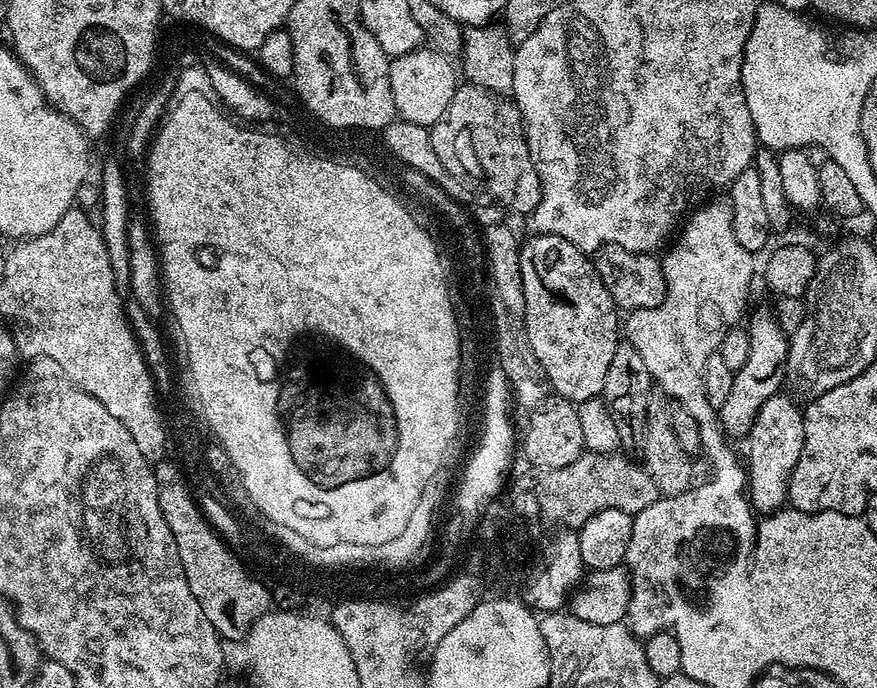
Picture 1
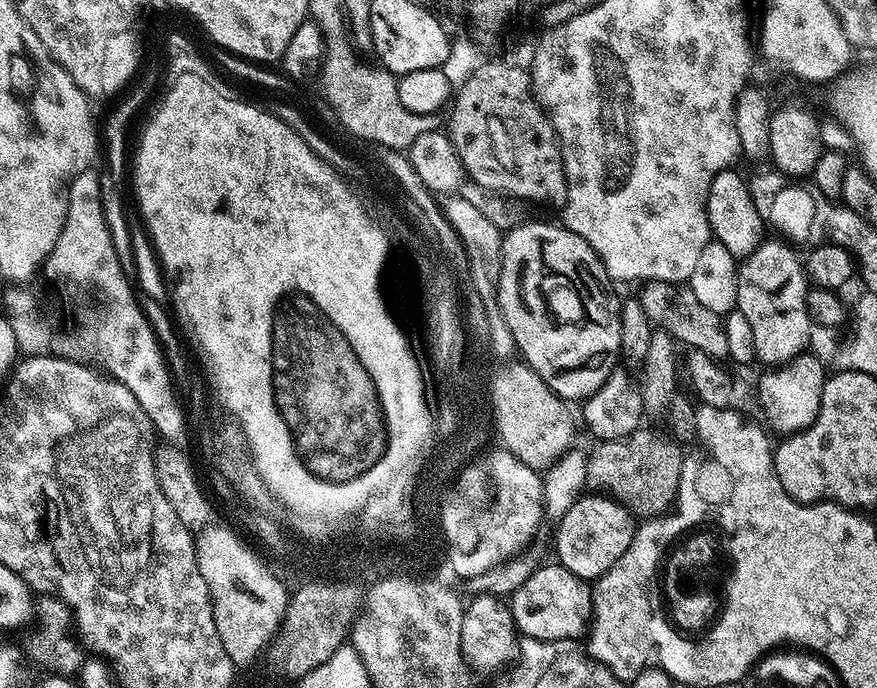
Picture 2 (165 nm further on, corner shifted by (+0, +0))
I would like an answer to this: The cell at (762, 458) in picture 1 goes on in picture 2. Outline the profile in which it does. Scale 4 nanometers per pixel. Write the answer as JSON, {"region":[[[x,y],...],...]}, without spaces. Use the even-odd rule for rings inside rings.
{"region":[[[808,355],[795,356],[788,363],[765,371],[768,373],[760,380],[760,408],[764,411],[765,420],[763,423],[773,433],[803,432],[818,418],[826,371],[824,372],[824,364],[818,357]]]}

